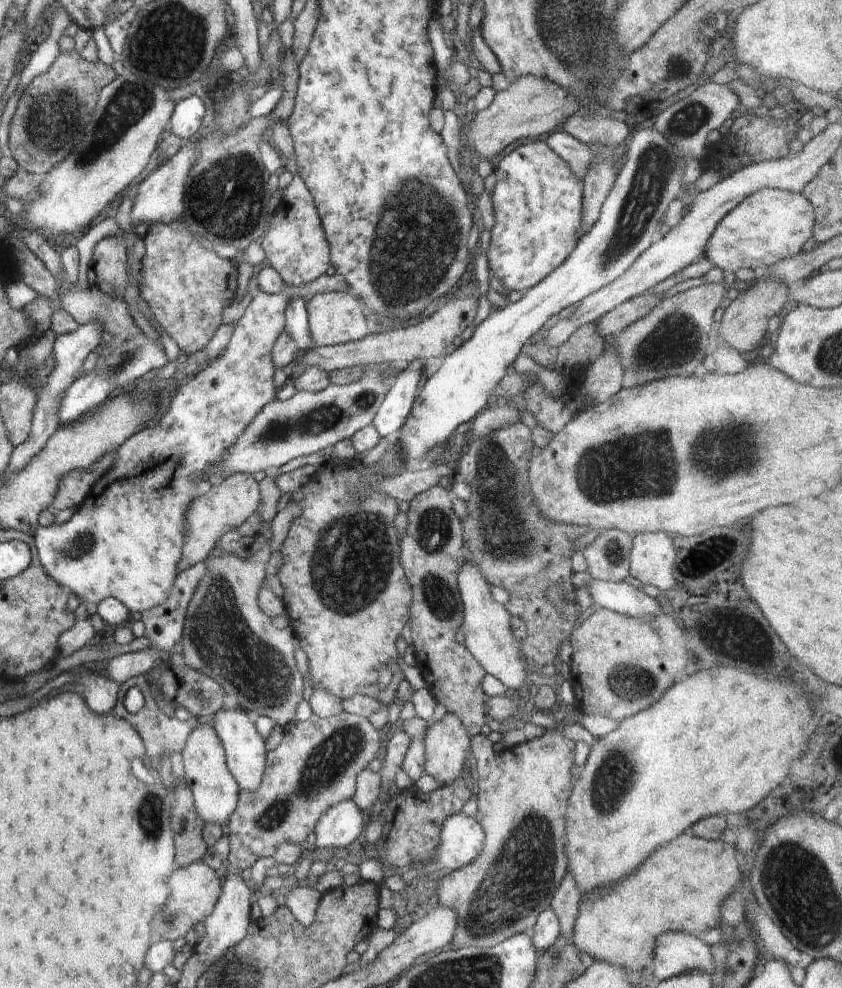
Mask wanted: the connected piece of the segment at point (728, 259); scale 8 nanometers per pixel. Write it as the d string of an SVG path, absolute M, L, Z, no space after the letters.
M762 188L744 198L720 220L705 248L705 258L723 271L740 268L762 270L801 251L812 236L815 217L813 206L802 193Z

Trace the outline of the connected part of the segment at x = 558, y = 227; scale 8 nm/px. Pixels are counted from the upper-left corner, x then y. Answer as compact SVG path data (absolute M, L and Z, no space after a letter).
M533 141L528 144L522 144L509 154L506 154L495 166L496 185L492 193L493 209L495 212L495 225L490 229L490 245L486 252L489 272L493 278L494 284L504 286L508 291L512 290L530 290L539 282L542 282L548 274L552 274L558 266L562 266L570 254L574 252L582 233L582 199L583 199L583 180L579 180L572 174L570 166L566 164L544 141Z

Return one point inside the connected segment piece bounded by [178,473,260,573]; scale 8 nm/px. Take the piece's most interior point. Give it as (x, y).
(233, 500)

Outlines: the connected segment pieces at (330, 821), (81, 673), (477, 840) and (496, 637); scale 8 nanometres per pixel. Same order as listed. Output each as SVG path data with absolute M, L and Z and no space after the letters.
M353 798L338 802L318 820L315 847L320 850L346 848L362 834L366 823Z
M81 665L76 670L59 674L51 685L57 687L66 682L80 683L84 686L84 699L89 704L90 710L96 714L103 715L114 708L120 684L112 682L110 678L96 675L90 668Z
M458 812L446 818L438 838L438 851L430 870L458 870L480 856L485 842L482 826L474 816Z
M468 554L464 566L458 572L457 581L464 605L461 631L464 633L465 647L490 676L498 678L507 688L520 688L526 680L526 663L520 652L520 641L514 638L510 629L511 613L508 607L494 602L490 594L492 584L486 582L486 578Z

